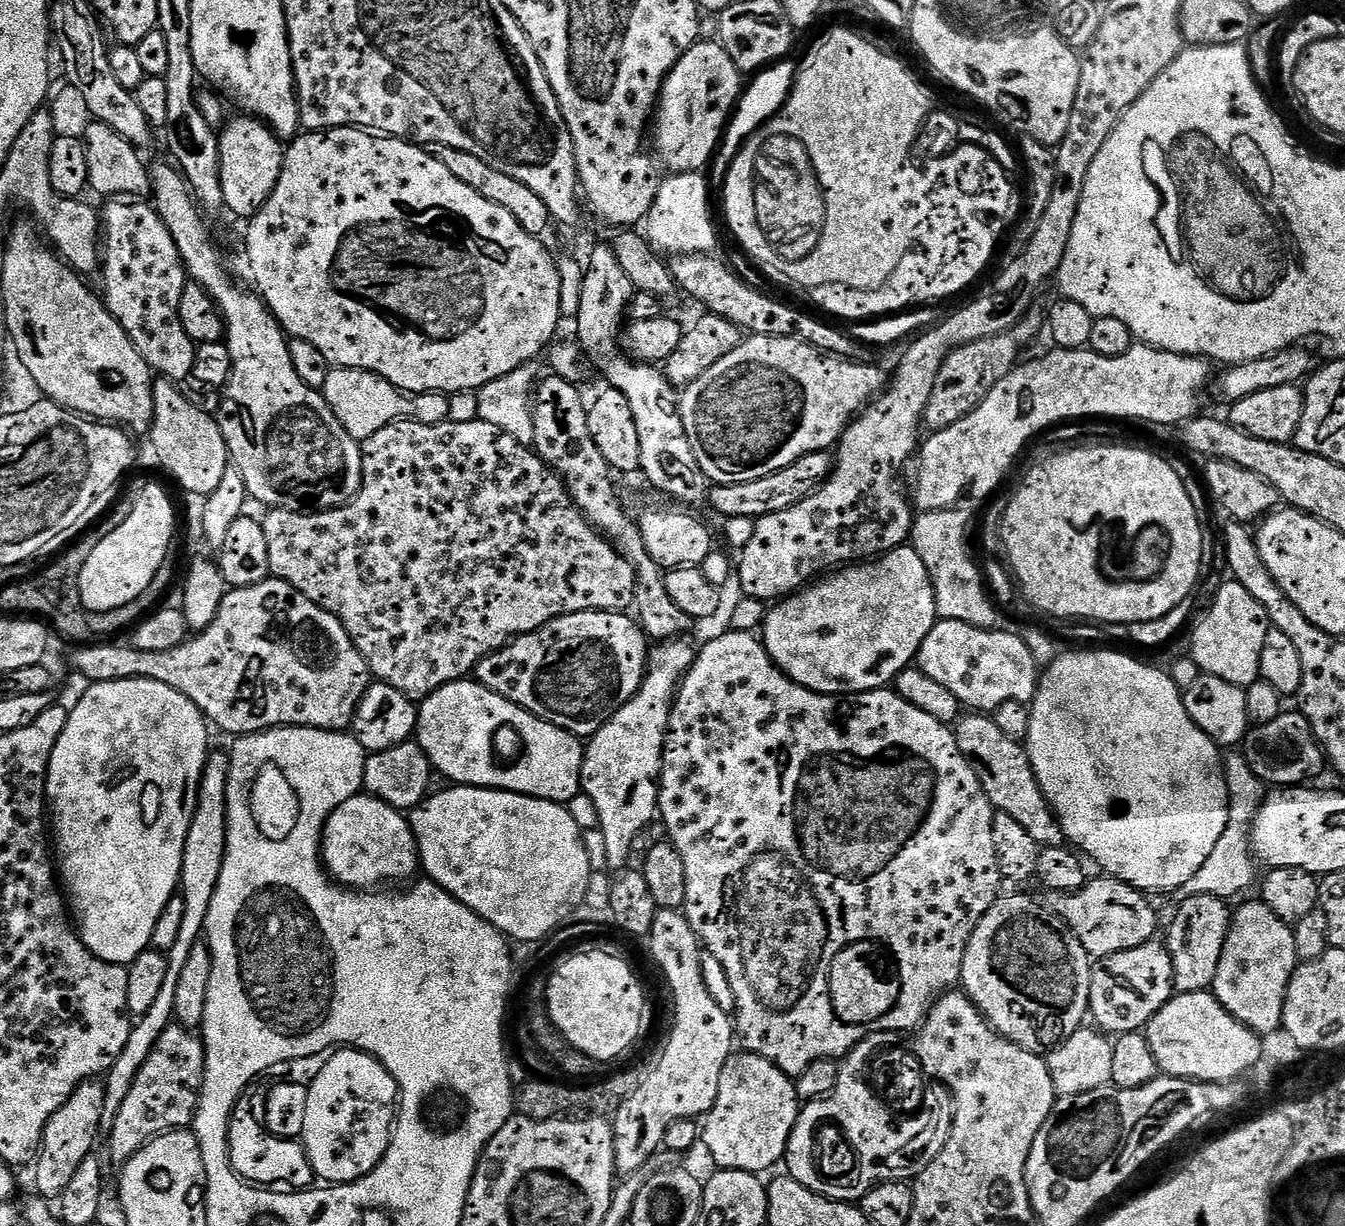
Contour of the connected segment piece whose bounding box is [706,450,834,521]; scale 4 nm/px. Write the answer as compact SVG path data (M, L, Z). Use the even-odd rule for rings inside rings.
M831 451L811 452L790 462L790 466L782 466L782 470L774 470L774 474L766 474L766 478L754 478L754 482L715 485L706 500L707 503L712 503L713 510L724 520L750 518L758 521L763 516L778 514L778 510L786 510L811 496L827 480L833 463L834 456Z

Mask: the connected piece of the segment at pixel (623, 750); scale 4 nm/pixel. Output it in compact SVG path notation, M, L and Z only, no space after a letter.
M681 638L657 643L648 653L644 681L636 695L631 696L587 741L580 771L580 787L596 811L609 873L620 874L629 867L632 843L652 819L657 819L664 733L668 730L668 719L680 681L696 660L697 649L692 648L690 641Z

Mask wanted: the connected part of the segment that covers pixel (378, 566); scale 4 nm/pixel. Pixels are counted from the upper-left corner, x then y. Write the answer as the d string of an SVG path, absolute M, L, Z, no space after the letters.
M405 418L386 425L382 430L378 430L372 435L370 439L363 441L360 444L360 453L362 454L362 486L358 490L356 497L346 506L331 508L325 512L319 510L291 512L285 508L273 508L263 513L265 515L262 516L262 523L266 534L266 551L270 553L270 573L275 579L284 580L290 586L294 586L294 590L298 590L303 596L313 600L322 610L337 616L342 622L346 634L350 634L354 646L358 646L358 654L362 654L362 658L366 658L368 671L372 673L379 683L394 686L394 690L402 693L407 700L422 702L429 694L437 692L442 686L455 684L457 680L465 679L482 658L486 658L491 652L496 652L499 648L505 648L516 637L525 636L542 626L546 626L552 620L570 614L578 614L579 612L624 612L633 607L636 599L636 571L634 566L630 562L626 562L626 558L612 547L610 541L604 539L589 524L588 519L577 510L576 503L573 502L567 488L564 487L564 481L536 455L529 445L520 444L514 438L510 438L510 434L506 434L506 430L498 430L498 426L490 426L490 422L479 418L468 422L445 422L442 424L422 424L419 420Z

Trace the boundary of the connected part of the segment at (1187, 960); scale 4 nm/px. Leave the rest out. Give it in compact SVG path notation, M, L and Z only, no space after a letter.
M1186 896L1179 902L1181 904L1172 916L1166 939L1170 962L1174 966L1172 986L1177 993L1207 992L1218 974L1218 962L1222 962L1233 909L1228 908L1228 900L1220 900L1216 896Z

